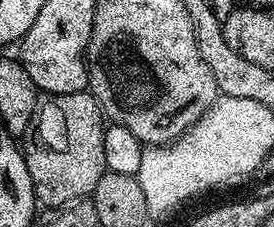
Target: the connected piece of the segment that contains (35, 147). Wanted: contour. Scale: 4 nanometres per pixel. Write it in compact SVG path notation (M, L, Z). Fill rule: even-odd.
M87 90L65 95L50 95L37 106L36 117L28 126L28 134L23 140L22 150L30 173L34 195L45 208L67 208L69 205L76 204L80 200L87 200L91 196L99 179L106 172L104 165L106 161L105 126L106 119L100 106L96 103L95 97Z

